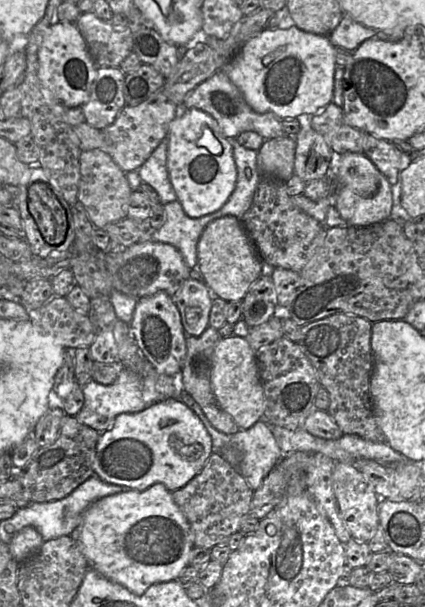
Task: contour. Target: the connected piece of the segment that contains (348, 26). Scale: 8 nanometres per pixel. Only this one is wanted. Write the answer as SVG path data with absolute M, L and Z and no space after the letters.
M343 16L339 25L327 35L334 47L354 51L367 39L375 38L377 30L366 27L350 16Z

